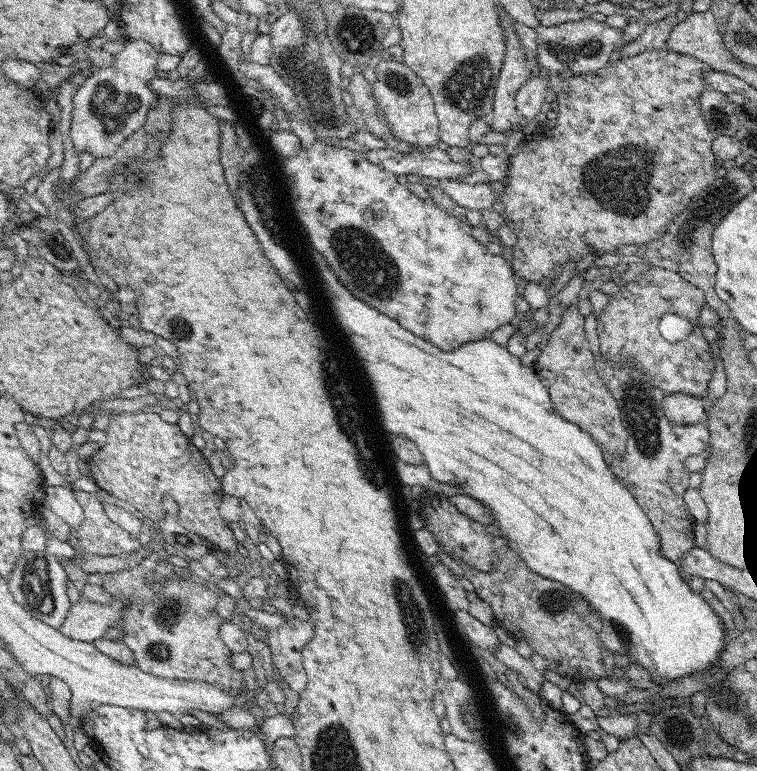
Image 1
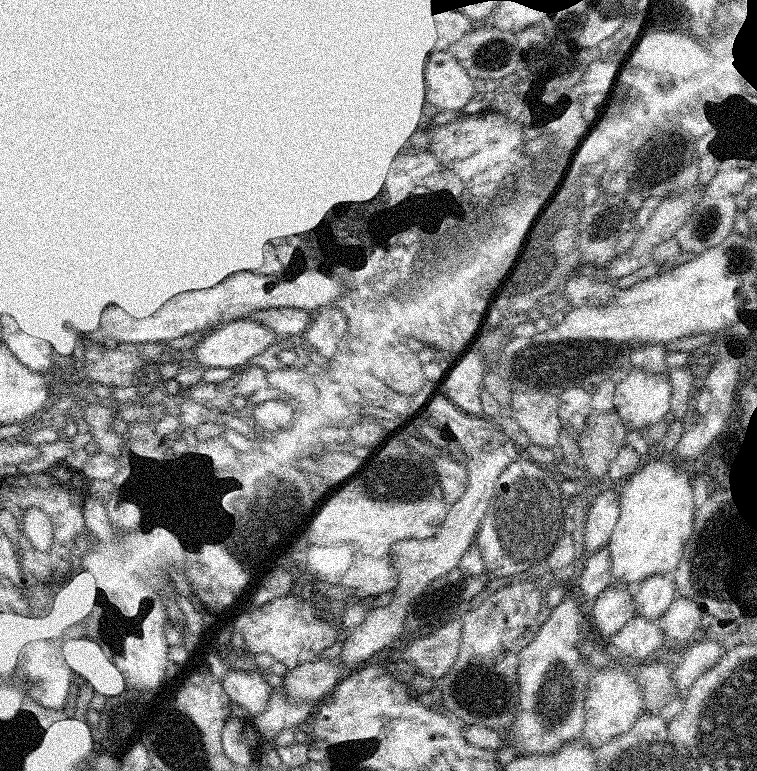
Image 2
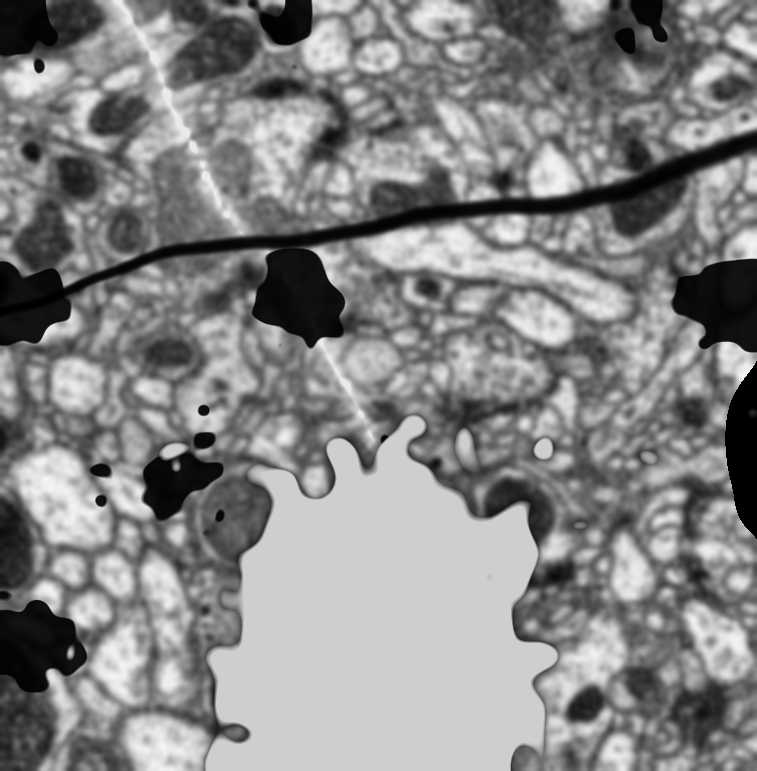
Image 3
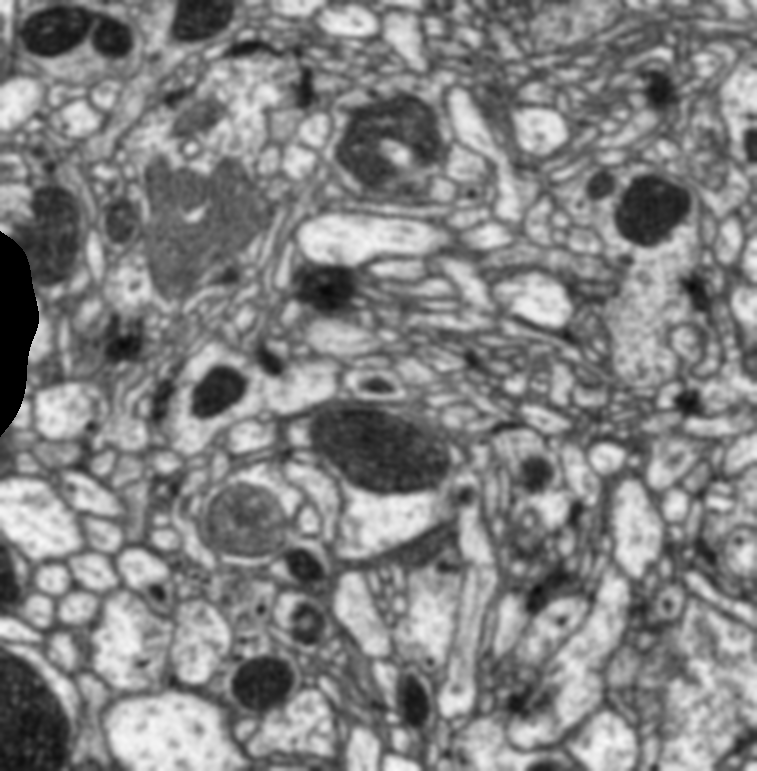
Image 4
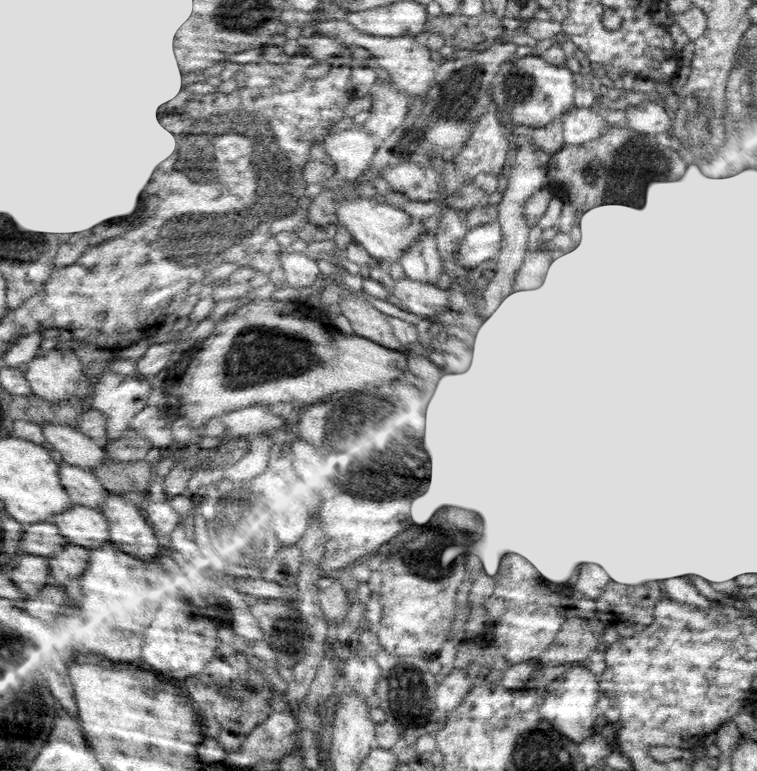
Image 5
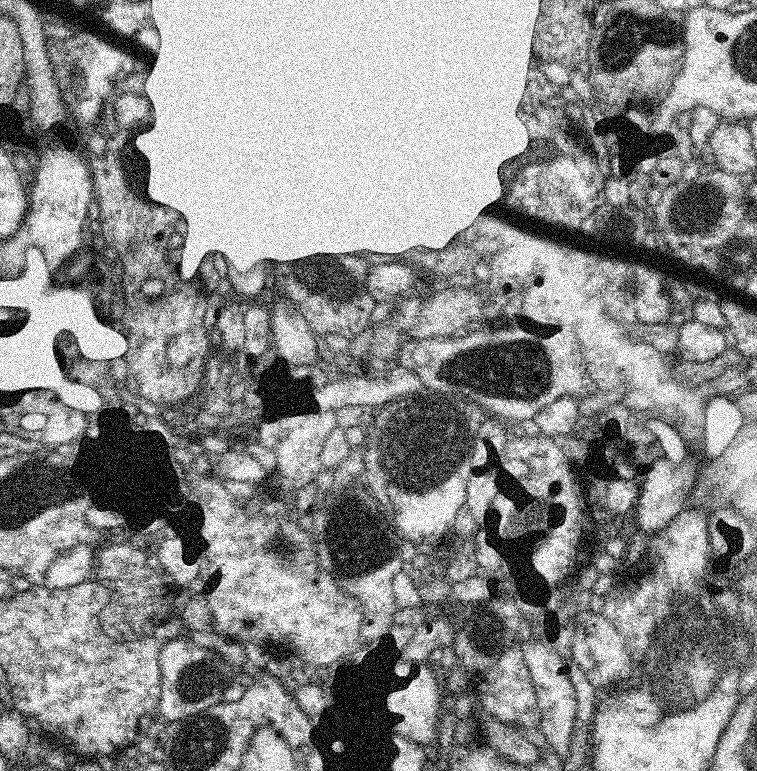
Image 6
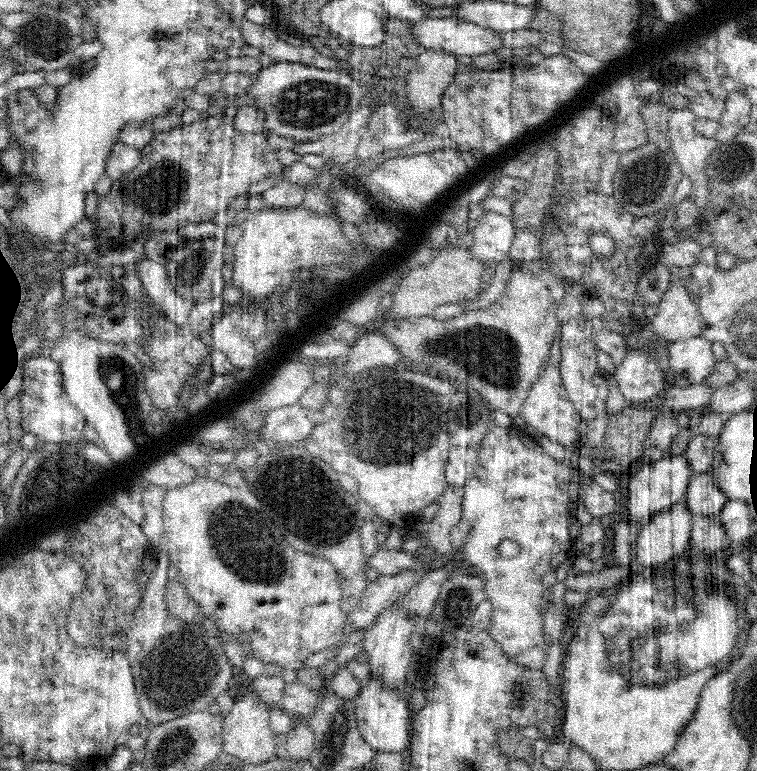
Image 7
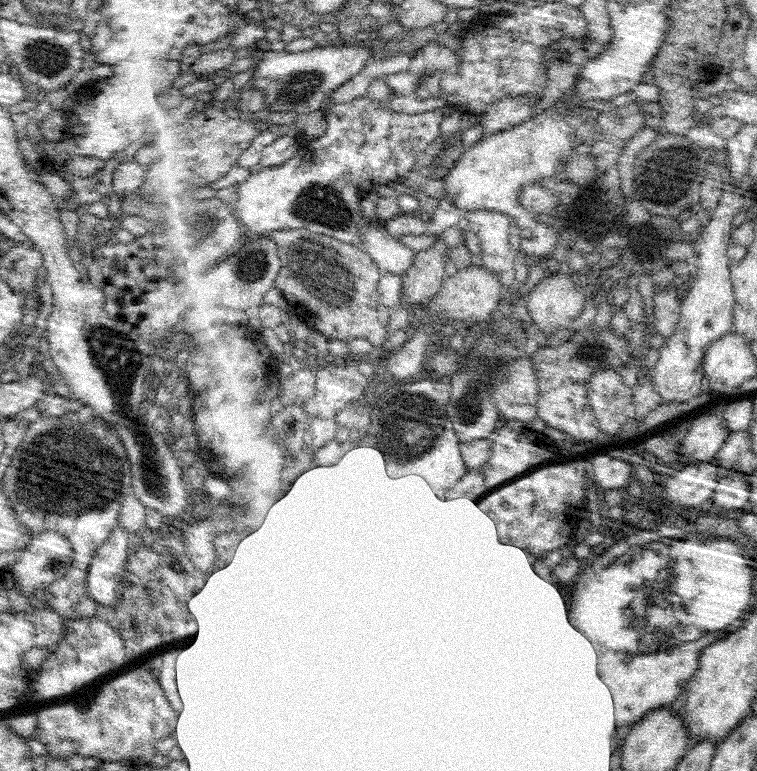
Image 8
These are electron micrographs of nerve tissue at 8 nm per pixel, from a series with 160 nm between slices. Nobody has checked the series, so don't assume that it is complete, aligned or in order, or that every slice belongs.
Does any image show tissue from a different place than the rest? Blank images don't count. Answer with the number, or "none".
1

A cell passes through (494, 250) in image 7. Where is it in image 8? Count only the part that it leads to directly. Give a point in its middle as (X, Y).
(490, 228)

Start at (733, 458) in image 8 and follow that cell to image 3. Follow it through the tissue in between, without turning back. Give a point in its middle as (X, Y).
(109, 569)

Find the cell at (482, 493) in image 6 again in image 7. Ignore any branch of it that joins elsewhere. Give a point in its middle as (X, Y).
(459, 468)

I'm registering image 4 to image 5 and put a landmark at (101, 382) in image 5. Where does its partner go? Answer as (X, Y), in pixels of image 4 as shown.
(96, 401)

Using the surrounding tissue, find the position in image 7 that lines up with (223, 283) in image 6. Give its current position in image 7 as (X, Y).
(226, 314)

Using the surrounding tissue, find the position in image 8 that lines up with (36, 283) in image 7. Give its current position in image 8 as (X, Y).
(40, 277)

